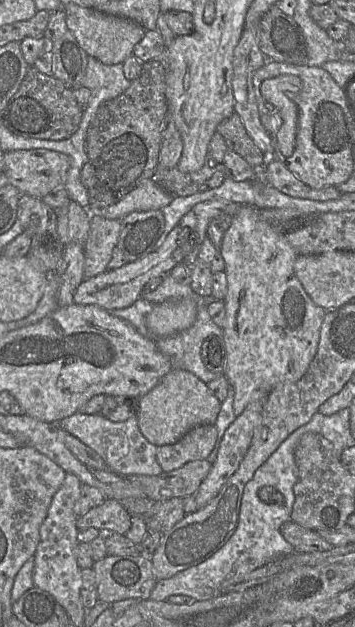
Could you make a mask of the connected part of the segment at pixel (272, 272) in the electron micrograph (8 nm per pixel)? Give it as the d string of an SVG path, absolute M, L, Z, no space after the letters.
M242 205L237 213L232 217L230 227L224 233L220 253L225 262L225 274L227 278L227 293L224 297L224 305L226 311L226 320L223 326L223 341L226 350L226 364L223 375L228 380L230 386L234 390L233 411L236 416L239 416L247 405L256 399L264 399L267 395L280 383L298 381L309 368L309 365L316 355L320 328L325 316L325 309L316 305L310 296L306 293L301 282L296 277L294 272L294 262L298 254L290 243L277 231L275 231L267 222L263 221L259 216L260 209L251 205Z

